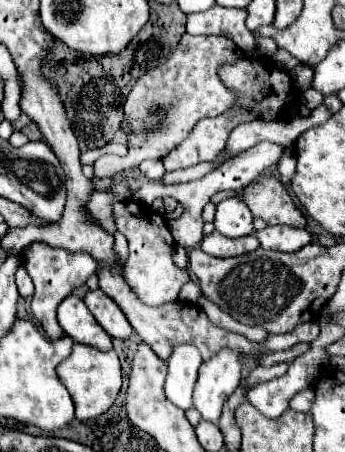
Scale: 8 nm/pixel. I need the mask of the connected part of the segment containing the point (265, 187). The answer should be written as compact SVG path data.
M267 176L267 178L259 178L257 184L251 184L243 190L243 202L249 206L249 210L253 212L253 216L263 218L267 224L271 226L295 226L295 228L305 228L307 220L303 216L303 212L295 206L293 198L289 196L289 192L283 188L283 184L279 184L275 178Z

